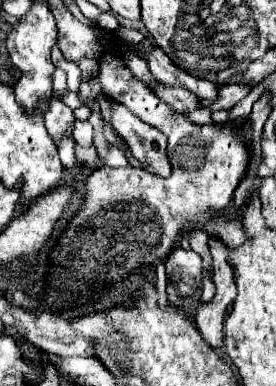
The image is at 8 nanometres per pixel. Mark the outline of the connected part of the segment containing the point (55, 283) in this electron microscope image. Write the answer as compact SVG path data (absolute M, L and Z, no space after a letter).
M107 52L103 60L99 60L99 82L103 86L103 92L113 96L117 102L125 104L135 116L139 116L143 122L159 128L169 138L169 150L171 152L171 166L173 174L169 178L159 178L155 174L149 174L145 170L137 168L111 168L103 166L85 180L85 200L79 210L79 214L73 218L73 222L65 228L63 238L57 242L57 246L51 252L51 268L49 268L49 290L45 294L43 306L51 308L53 312L59 312L63 308L75 308L89 304L89 290L93 288L95 280L101 278L109 284L121 282L127 276L133 274L145 274L153 270L157 262L163 262L167 254L175 248L175 242L179 240L179 234L187 226L203 224L213 216L219 216L219 212L231 202L235 188L239 186L239 180L243 180L243 174L247 174L247 140L239 136L239 132L231 132L231 128L223 128L223 124L193 124L187 120L187 116L173 112L171 106L161 102L157 94L147 88L141 80L137 80L131 70L125 66L123 58L115 52Z

